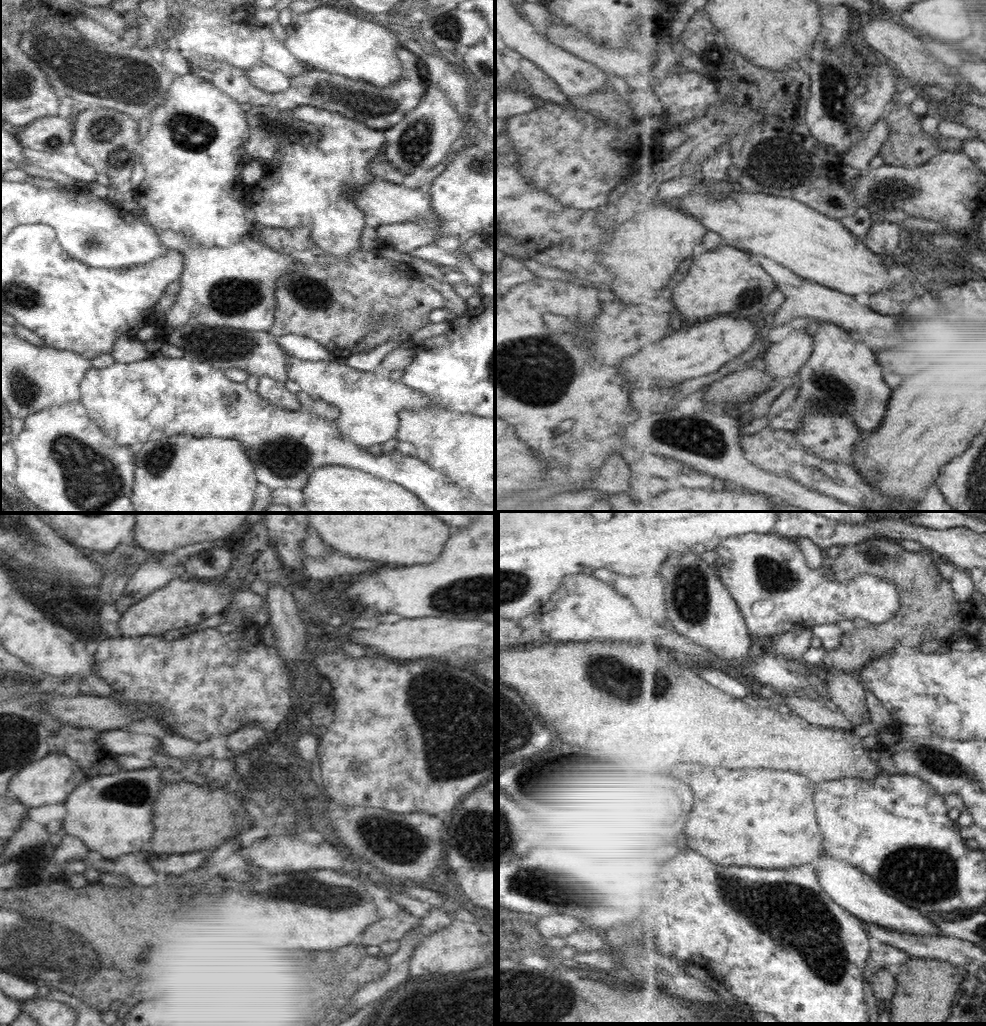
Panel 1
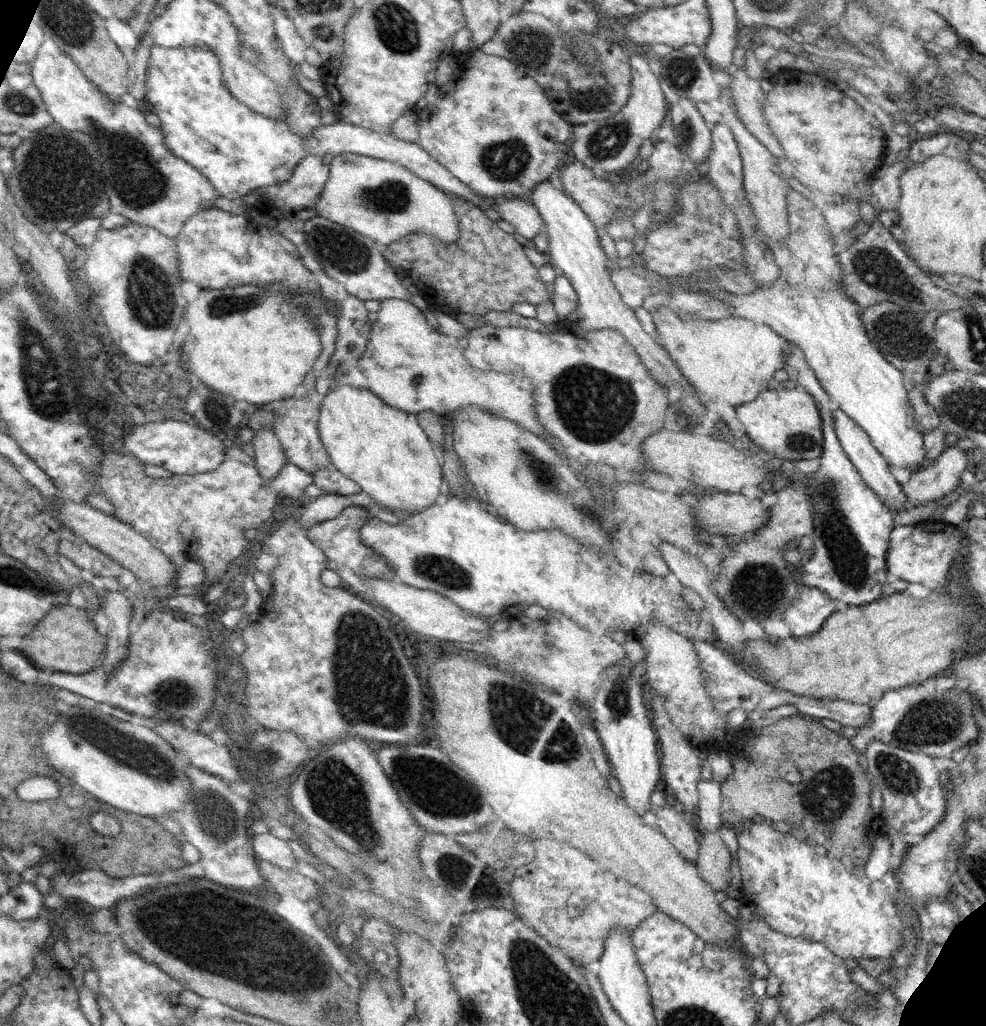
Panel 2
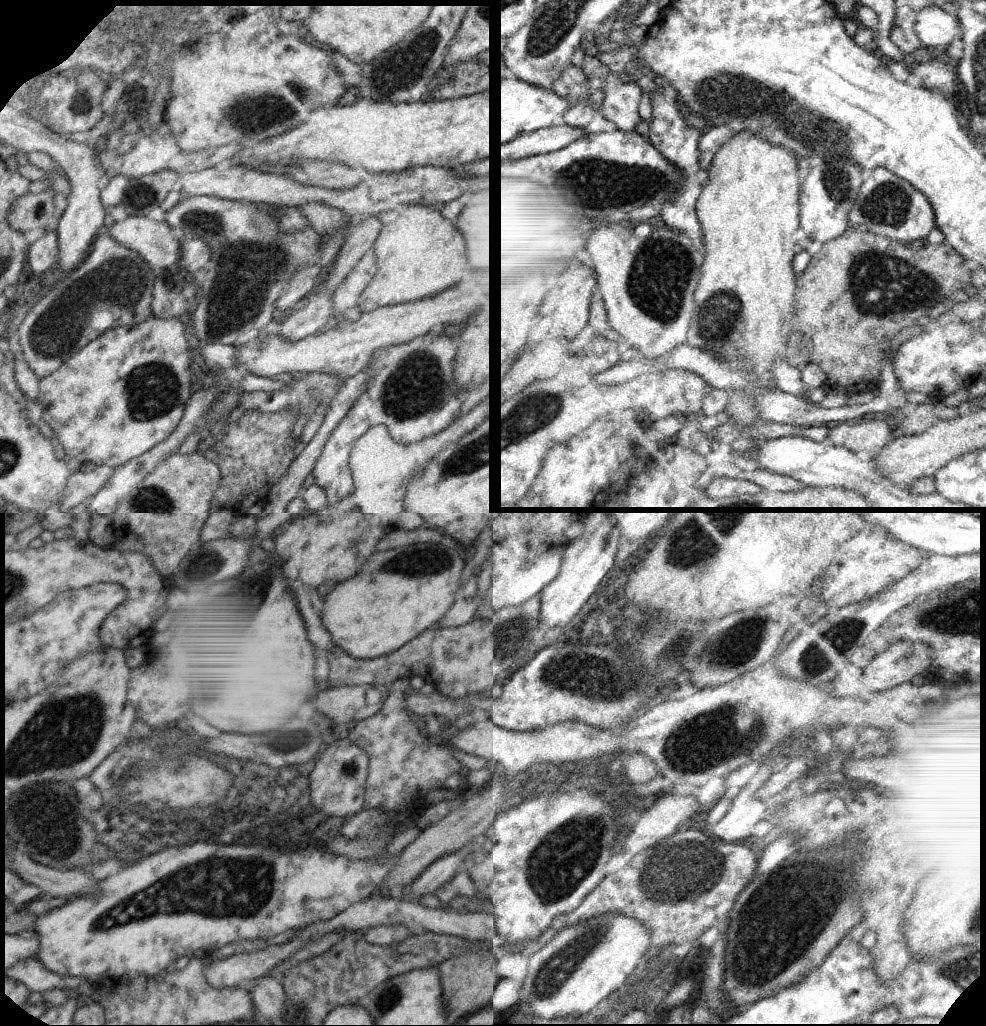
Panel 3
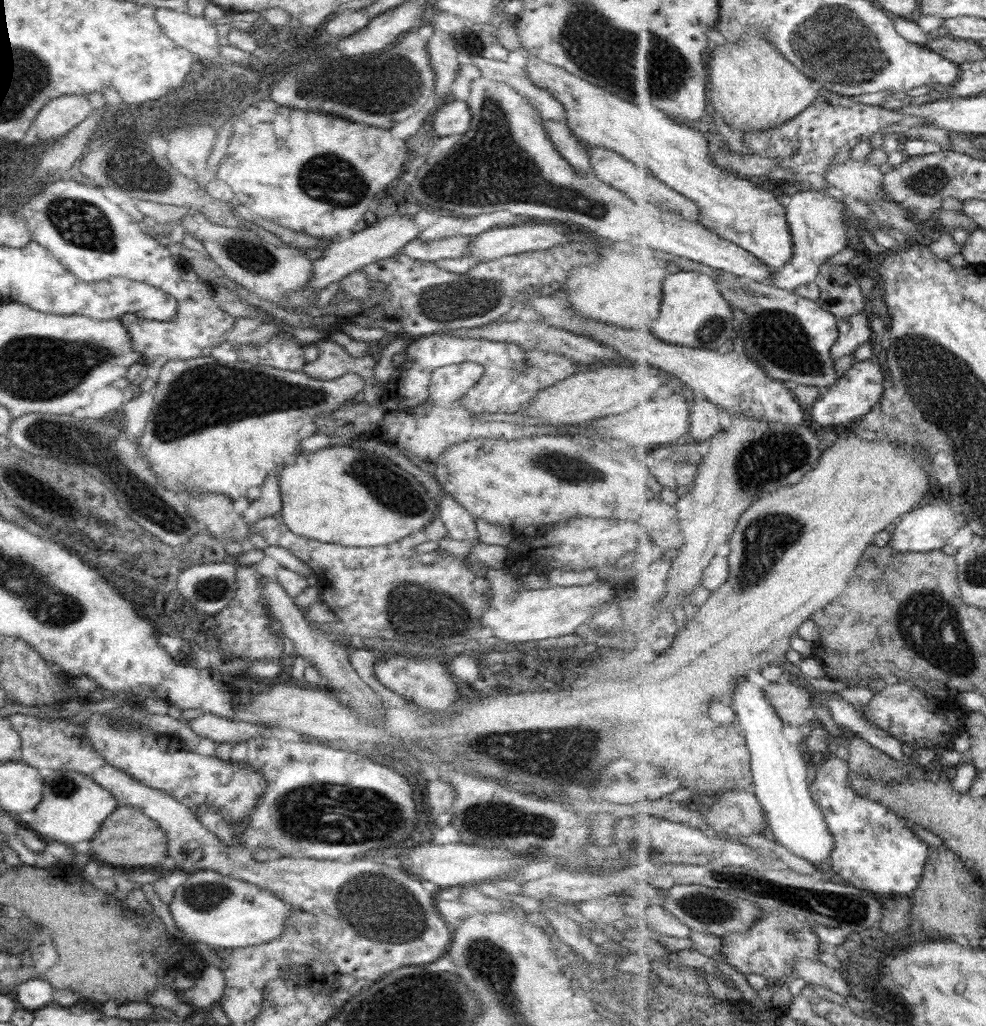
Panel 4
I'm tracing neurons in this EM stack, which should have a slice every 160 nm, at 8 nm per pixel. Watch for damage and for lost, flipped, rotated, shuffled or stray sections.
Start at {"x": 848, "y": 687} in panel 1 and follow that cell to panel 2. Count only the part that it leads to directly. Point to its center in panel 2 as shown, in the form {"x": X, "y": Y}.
{"x": 715, "y": 860}

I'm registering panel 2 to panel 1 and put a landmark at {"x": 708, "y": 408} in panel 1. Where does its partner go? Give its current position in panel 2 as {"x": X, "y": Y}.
{"x": 727, "y": 521}

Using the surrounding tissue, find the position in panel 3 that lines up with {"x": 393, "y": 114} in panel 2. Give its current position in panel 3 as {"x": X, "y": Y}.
{"x": 78, "y": 485}

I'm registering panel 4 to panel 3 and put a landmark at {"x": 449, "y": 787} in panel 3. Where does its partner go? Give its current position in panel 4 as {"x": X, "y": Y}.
{"x": 267, "y": 678}

